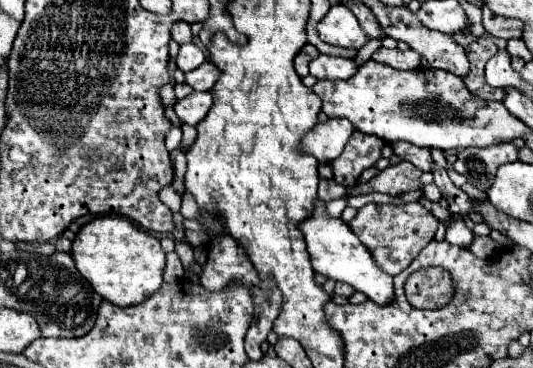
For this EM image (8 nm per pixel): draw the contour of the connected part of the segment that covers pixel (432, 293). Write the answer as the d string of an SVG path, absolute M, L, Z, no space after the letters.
M436 267L419 270L406 279L405 289L410 305L420 309L438 309L452 297L450 273Z

